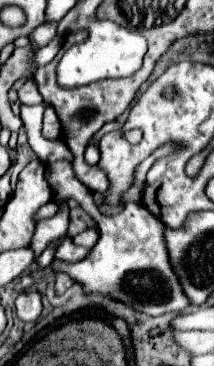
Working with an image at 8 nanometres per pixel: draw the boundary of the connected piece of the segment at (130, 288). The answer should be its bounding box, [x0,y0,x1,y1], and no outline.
[45,160,191,316]

